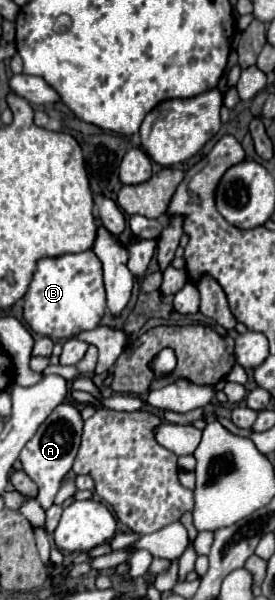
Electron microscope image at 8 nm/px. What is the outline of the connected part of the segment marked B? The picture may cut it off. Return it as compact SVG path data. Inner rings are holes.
M93 250L79 254L61 254L55 258L41 258L35 266L31 284L23 296L23 320L29 328L51 340L67 340L83 330L99 326L105 314L105 286L103 266Z

